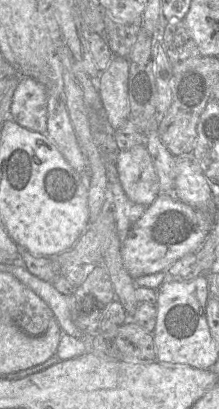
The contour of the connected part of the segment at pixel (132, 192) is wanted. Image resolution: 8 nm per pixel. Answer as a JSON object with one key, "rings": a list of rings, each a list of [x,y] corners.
{"rings":[[[144,143],[117,154],[117,173],[127,197],[134,203],[150,206],[160,194],[159,178]]]}

